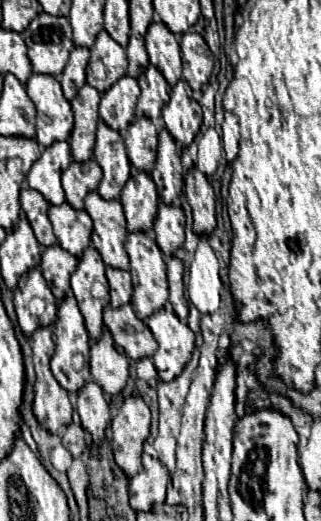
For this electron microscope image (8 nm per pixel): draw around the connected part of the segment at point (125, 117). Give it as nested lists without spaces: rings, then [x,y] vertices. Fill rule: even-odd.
[[[123,75],[117,83],[113,83],[103,95],[99,105],[99,115],[109,127],[121,131],[135,119],[135,103],[139,97],[137,79]]]

